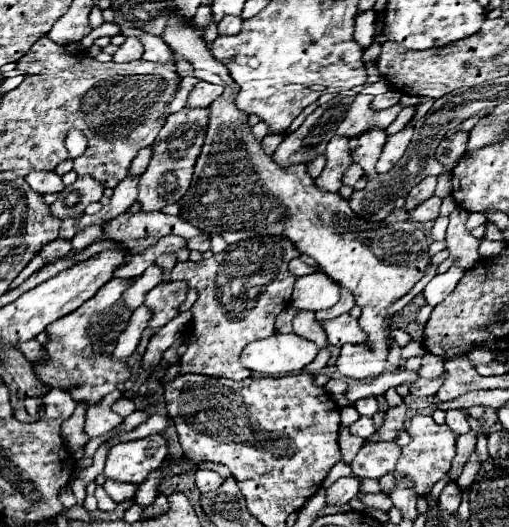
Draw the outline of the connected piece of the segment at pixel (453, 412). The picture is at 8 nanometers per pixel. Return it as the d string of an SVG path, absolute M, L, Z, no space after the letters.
M447 409L445 413L447 413L447 421L445 423L455 433L463 435L463 433L467 433L471 429L471 425L469 425L469 413L465 409Z

